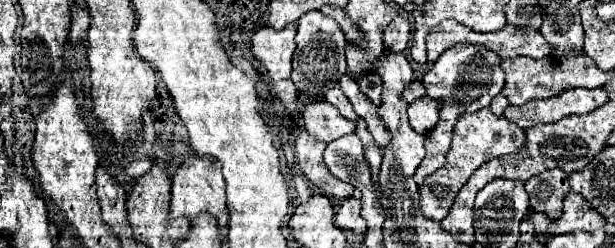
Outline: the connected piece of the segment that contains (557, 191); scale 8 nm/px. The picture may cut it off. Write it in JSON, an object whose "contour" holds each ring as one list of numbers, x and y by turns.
{"contour":[[555,168,533,176,525,182,529,194,529,210,543,212,555,220,563,212,563,198,569,194,569,176]]}

